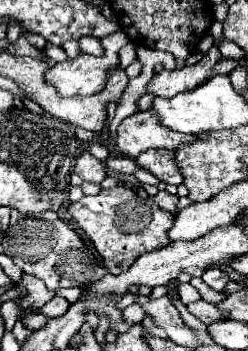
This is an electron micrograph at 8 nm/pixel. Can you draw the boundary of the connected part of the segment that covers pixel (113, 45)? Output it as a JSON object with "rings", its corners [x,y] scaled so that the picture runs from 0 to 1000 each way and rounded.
{"rings":[[[480,83],[440,103],[407,108],[407,131],[427,145],[423,157],[383,165],[383,160],[359,160],[359,154],[327,154],[294,171],[238,177],[214,194],[198,194],[190,234],[214,239],[246,274],[367,274],[367,268],[391,268],[423,251],[431,217],[480,194],[480,145],[520,117],[520,103],[504,97],[496,83]]]}

